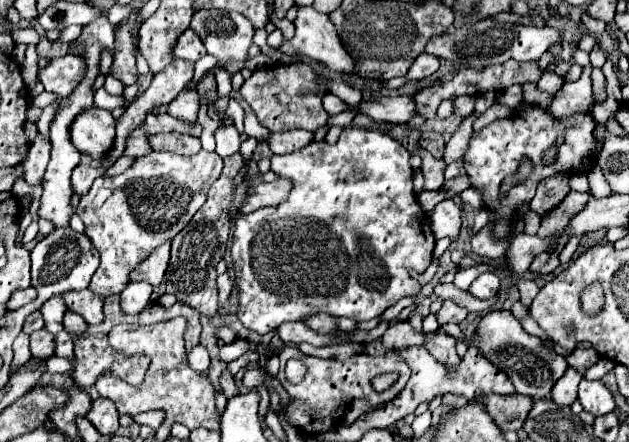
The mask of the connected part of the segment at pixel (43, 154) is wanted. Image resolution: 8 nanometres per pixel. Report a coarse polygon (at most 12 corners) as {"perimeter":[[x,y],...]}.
{"perimeter":[[41,134],[23,162],[25,182],[41,186],[51,144]]}

